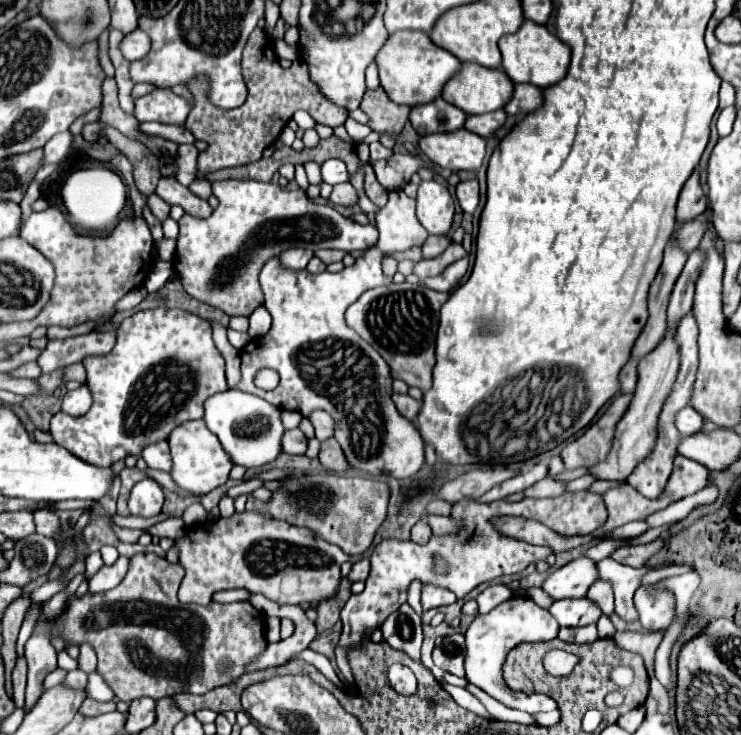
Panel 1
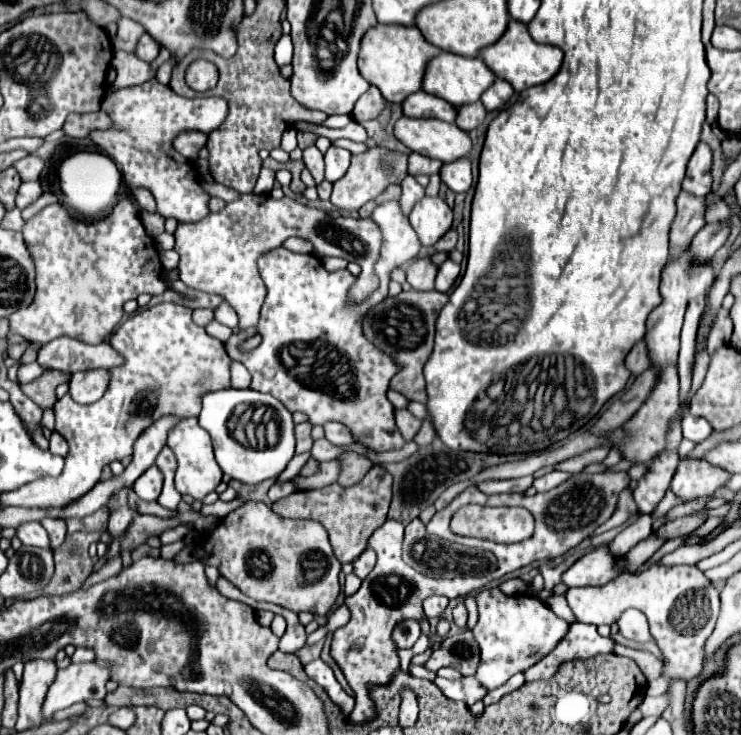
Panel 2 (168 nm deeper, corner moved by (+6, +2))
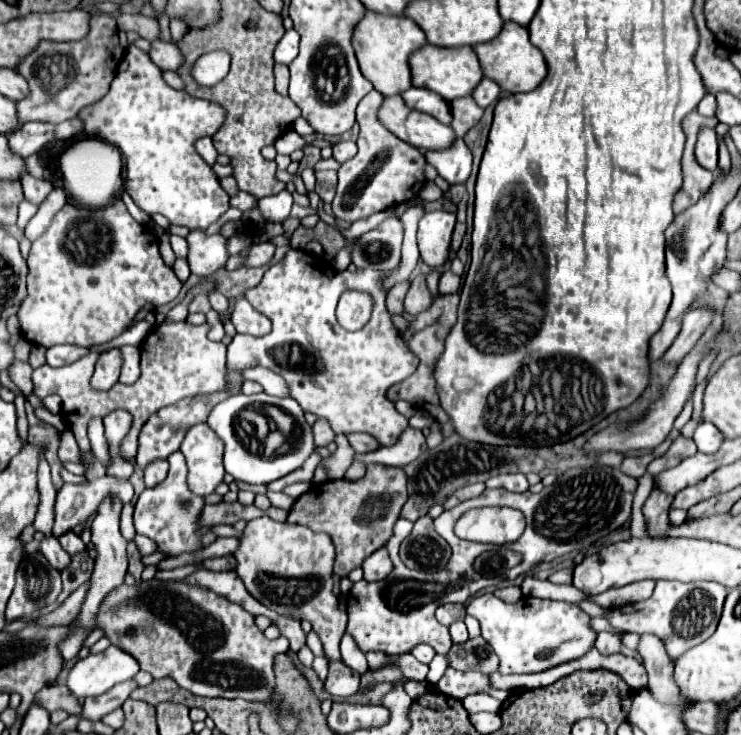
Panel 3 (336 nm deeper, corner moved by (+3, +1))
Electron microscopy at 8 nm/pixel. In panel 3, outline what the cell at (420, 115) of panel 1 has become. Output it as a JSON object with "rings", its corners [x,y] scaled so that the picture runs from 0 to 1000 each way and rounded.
{"rings":[[[553,120],[551,125],[543,128],[545,139],[551,147],[564,150],[564,152],[575,152],[580,158],[586,158],[588,163],[594,163],[596,169],[607,169],[610,166],[610,155],[607,155],[607,144],[605,139],[591,131],[583,122],[572,122],[572,120]]]}

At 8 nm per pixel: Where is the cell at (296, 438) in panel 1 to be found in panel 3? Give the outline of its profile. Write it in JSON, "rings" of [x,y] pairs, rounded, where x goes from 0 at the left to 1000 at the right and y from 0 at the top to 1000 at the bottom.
{"rings":[[[426,571],[421,580],[426,607],[443,607],[451,599],[451,588],[440,571]]]}

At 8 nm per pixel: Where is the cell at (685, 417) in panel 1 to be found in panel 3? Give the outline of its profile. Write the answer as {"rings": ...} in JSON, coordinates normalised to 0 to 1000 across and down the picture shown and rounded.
{"rings":[[[947,574],[947,577],[937,585],[937,593],[934,593],[934,596],[937,596],[942,612],[950,615],[950,618],[966,615],[966,612],[972,610],[974,599],[977,599],[974,588],[972,588],[964,577],[955,577],[955,574]]]}

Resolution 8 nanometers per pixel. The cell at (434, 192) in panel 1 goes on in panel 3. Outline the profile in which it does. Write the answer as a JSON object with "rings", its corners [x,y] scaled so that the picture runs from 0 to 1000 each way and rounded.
{"rings":[[[586,286],[570,294],[564,307],[564,335],[567,335],[567,351],[580,365],[594,365],[605,354],[605,337],[613,305],[615,291],[602,286]]]}

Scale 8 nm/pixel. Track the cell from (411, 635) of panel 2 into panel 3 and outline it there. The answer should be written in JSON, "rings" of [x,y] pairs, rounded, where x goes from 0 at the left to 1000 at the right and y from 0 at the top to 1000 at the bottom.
{"rings":[[[561,876],[561,882],[556,882],[556,887],[553,887],[559,895],[564,895],[567,901],[572,901],[572,903],[580,903],[583,901],[583,895],[586,895],[586,882],[583,879],[578,879],[578,876]]]}

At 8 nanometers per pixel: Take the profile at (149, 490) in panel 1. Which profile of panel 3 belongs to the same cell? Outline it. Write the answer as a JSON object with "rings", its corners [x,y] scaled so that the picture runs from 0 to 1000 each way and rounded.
{"rings":[[[211,626],[211,629],[200,631],[200,637],[194,639],[197,664],[211,664],[211,659],[219,659],[224,642],[227,642],[227,629],[224,626]]]}

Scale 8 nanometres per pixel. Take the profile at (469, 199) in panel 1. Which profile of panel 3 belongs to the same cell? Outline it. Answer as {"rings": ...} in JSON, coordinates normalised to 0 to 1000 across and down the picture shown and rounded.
{"rings":[[[623,188],[599,207],[578,207],[575,220],[583,223],[605,250],[626,250],[637,231],[637,207]]]}

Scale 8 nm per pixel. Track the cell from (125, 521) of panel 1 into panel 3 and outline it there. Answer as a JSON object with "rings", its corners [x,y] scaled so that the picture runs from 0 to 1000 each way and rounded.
{"rings":[[[235,615],[227,620],[227,650],[211,661],[208,667],[194,667],[189,672],[184,688],[181,688],[181,716],[186,727],[194,727],[205,732],[213,740],[216,751],[227,751],[229,756],[240,756],[246,751],[259,751],[273,746],[270,743],[270,727],[267,727],[267,699],[275,688],[275,680],[256,669],[251,661],[251,629],[246,615]]]}

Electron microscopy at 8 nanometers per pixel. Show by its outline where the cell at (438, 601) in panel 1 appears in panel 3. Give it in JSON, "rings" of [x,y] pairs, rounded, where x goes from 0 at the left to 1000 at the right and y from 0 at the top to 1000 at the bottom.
{"rings":[[[596,822],[596,827],[588,830],[588,841],[591,841],[591,846],[599,849],[599,852],[607,852],[610,846],[623,844],[626,838],[629,838],[626,822],[602,822],[602,824]]]}

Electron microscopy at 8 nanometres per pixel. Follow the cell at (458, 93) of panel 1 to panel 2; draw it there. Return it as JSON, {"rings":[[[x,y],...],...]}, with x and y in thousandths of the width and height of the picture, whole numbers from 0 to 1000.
{"rings":[[[598,69],[595,75],[587,75],[584,80],[579,80],[579,86],[574,91],[568,121],[606,137],[611,146],[619,146],[619,143],[646,137],[652,124],[665,110],[668,110],[668,102],[657,94],[657,88],[652,86],[649,78],[622,78],[622,75],[611,75],[611,72]]]}

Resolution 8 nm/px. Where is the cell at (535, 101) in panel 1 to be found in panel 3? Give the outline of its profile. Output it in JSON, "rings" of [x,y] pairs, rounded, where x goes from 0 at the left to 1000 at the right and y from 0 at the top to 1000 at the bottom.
{"rings":[[[653,106],[653,109],[645,114],[645,120],[637,125],[637,133],[642,136],[645,144],[656,147],[656,144],[672,139],[672,136],[675,136],[675,128],[677,128],[675,117],[672,117],[667,109]]]}

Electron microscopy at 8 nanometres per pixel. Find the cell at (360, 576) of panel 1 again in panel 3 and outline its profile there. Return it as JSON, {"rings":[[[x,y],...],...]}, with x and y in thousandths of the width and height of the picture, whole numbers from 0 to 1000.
{"rings":[[[518,746],[507,748],[502,756],[497,756],[491,762],[489,776],[491,776],[491,789],[497,789],[497,792],[507,792],[507,789],[521,786],[529,778],[529,765],[524,759],[524,751]]]}

